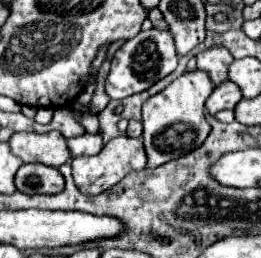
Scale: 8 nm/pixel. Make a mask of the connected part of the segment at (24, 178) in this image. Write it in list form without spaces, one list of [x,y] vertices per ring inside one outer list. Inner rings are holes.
[[[30,163],[18,169],[16,189],[26,195],[60,193],[64,189],[64,177],[56,167],[48,167],[42,163]]]

